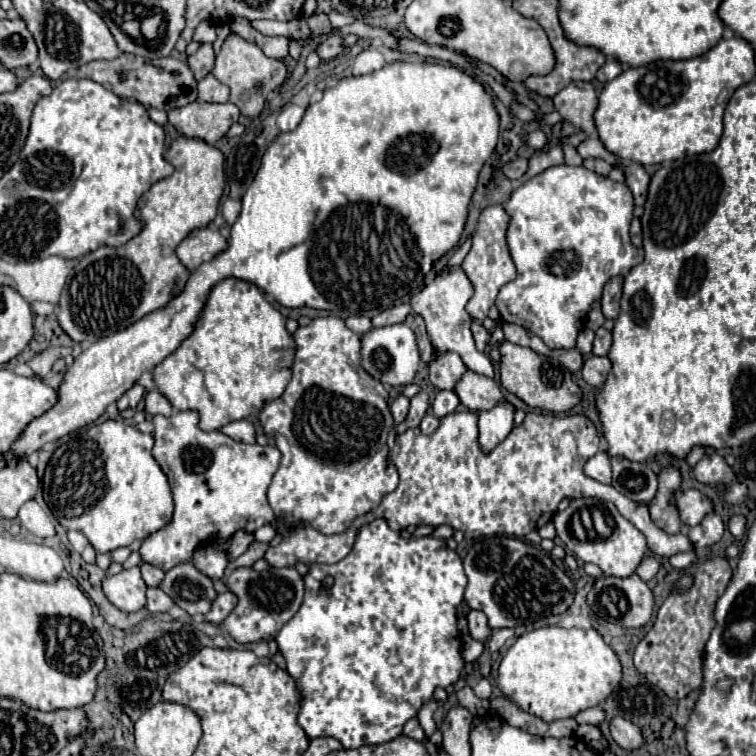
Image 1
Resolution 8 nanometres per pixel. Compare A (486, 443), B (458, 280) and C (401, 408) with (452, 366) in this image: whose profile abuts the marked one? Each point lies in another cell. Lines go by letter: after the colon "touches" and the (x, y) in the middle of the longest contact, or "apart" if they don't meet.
A: apart
B: touches (456, 355)
C: apart

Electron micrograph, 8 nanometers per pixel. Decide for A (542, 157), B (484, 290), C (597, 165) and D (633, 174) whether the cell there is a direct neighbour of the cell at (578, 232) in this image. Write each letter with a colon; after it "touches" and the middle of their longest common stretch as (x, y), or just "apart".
A: touches (543, 171)
B: touches (509, 252)
C: touches (593, 171)
D: touches (631, 192)

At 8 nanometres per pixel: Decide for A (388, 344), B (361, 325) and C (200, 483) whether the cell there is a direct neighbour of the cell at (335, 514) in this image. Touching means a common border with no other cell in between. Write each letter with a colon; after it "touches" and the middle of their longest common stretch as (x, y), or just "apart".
A: touches (366, 370)
B: touches (351, 329)
C: touches (271, 479)

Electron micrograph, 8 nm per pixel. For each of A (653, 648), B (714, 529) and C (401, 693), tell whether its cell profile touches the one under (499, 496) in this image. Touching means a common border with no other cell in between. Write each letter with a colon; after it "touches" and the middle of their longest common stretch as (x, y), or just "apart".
A: apart
B: touches (689, 540)
C: touches (354, 540)

